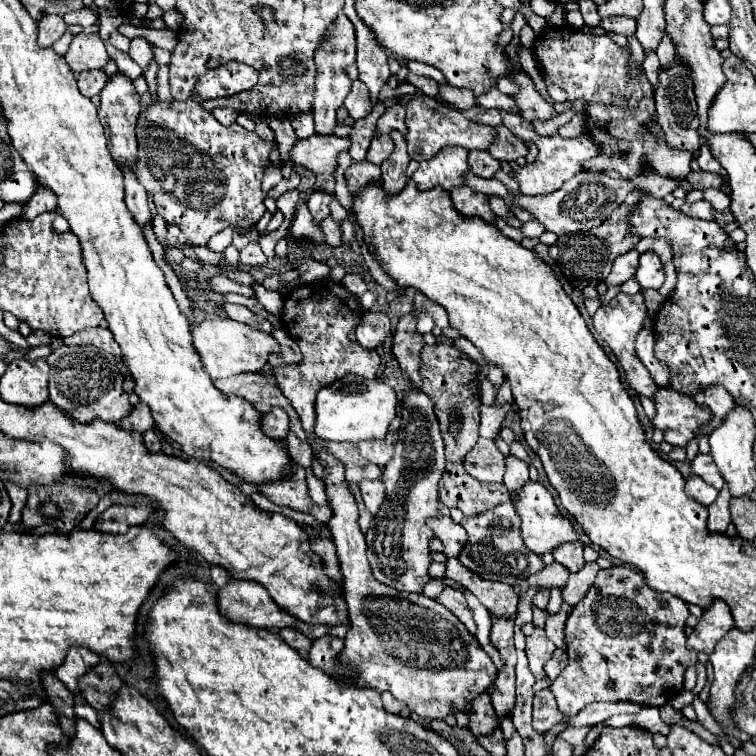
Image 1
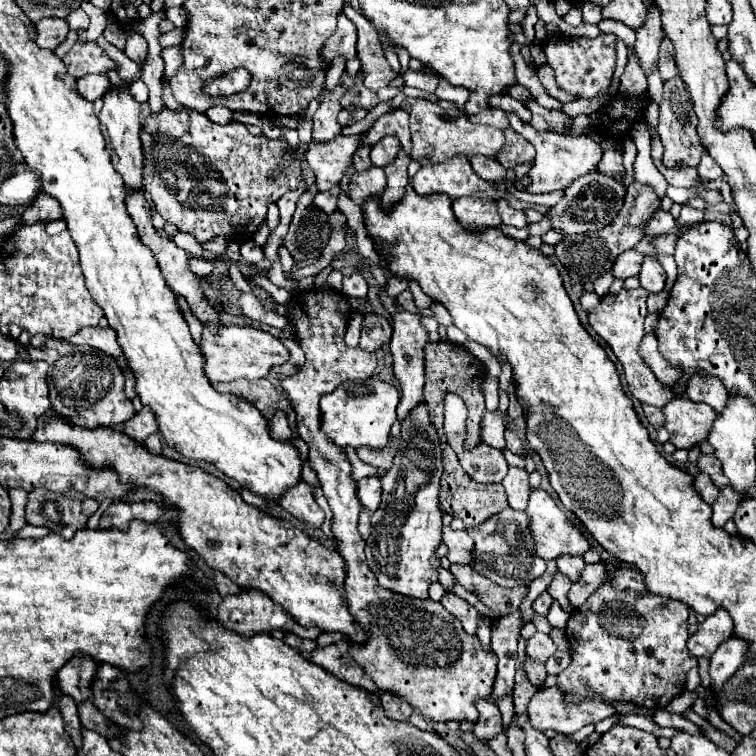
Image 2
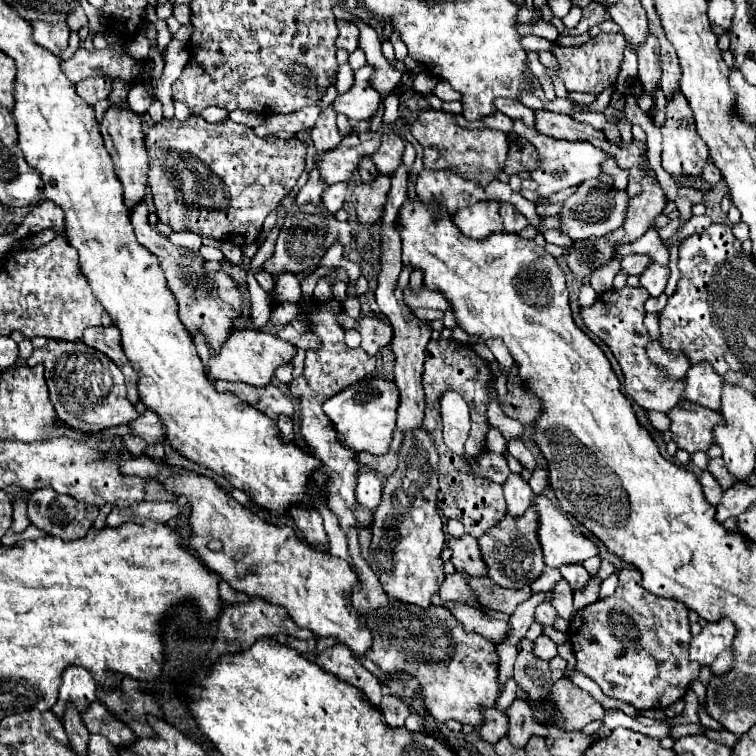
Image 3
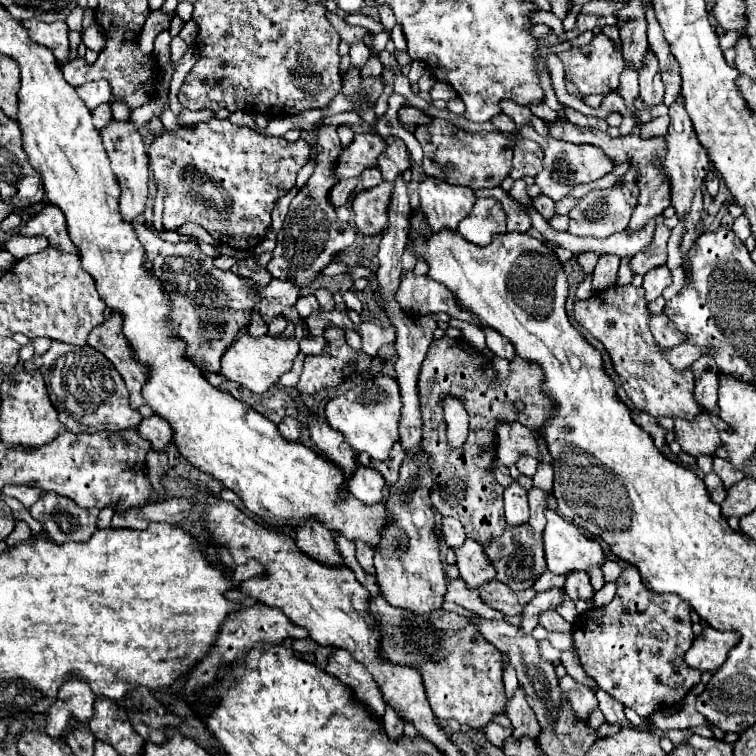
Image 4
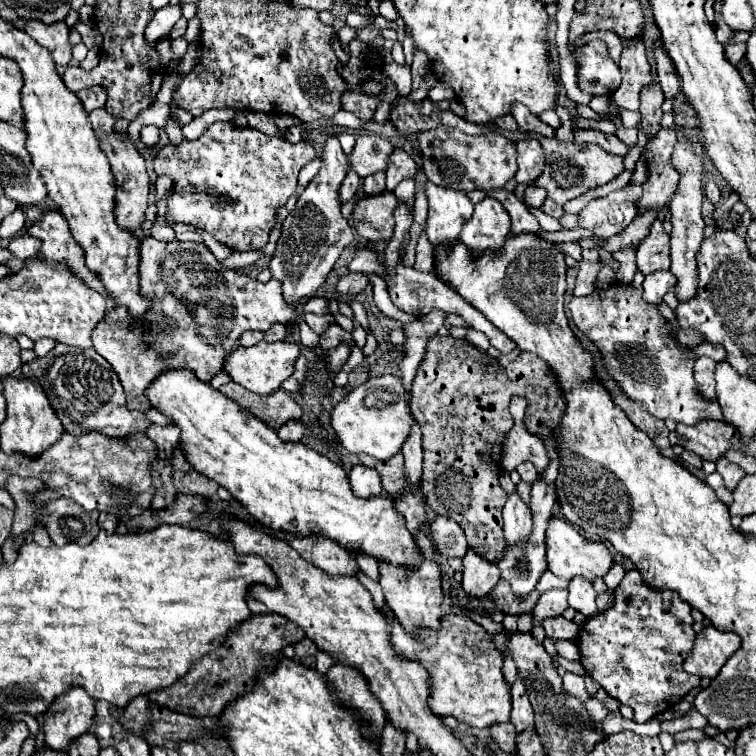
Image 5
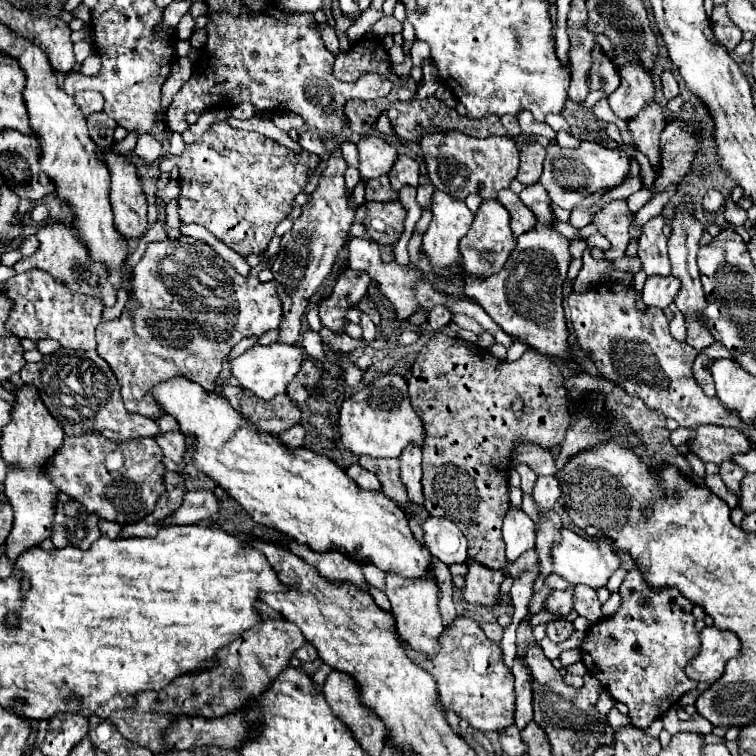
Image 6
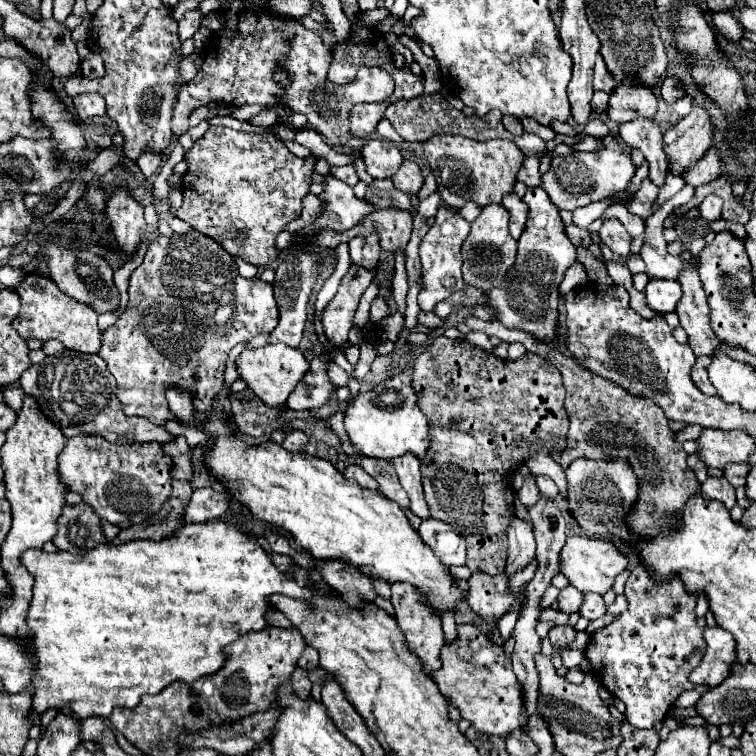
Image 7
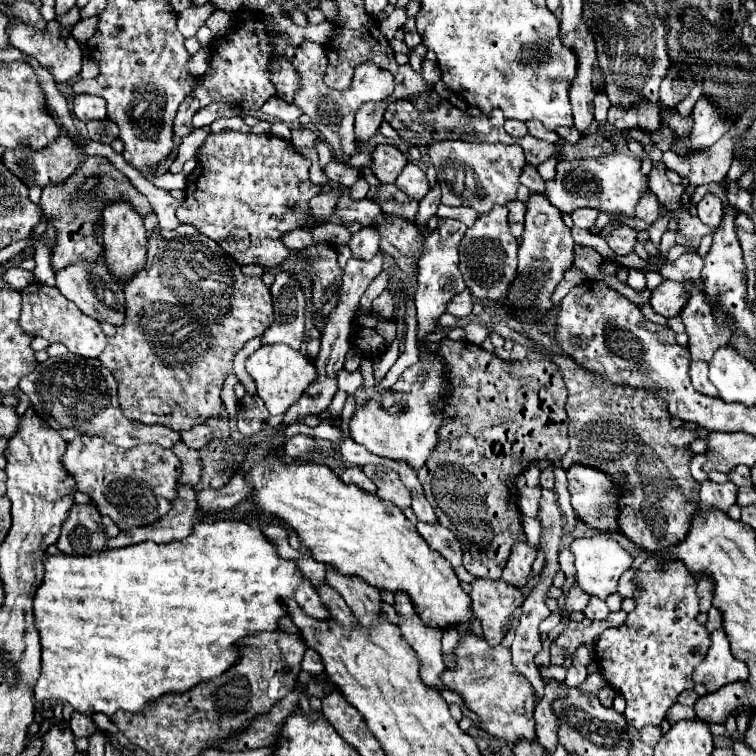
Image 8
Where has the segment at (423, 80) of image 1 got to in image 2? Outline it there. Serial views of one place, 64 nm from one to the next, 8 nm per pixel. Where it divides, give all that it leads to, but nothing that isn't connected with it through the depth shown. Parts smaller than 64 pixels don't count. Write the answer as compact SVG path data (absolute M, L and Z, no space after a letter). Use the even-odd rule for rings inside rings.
M406 70L403 74L403 79L408 86L414 86L414 88L420 88L428 94L434 94L436 86L438 86L438 76L436 74L428 74L428 72L412 72L412 70Z

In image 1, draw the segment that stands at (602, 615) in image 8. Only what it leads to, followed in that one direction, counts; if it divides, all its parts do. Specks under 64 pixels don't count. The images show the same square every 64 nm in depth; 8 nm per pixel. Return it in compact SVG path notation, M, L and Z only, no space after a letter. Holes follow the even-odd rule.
M564 544L564 548L556 548L554 560L562 564L570 574L578 572L584 566L584 556L582 556L582 546L580 544Z

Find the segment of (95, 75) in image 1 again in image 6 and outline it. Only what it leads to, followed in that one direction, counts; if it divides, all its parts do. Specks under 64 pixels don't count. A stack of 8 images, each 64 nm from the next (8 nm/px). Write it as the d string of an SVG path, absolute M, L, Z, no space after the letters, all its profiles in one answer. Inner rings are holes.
M80 92L74 96L74 100L84 116L94 114L94 112L102 112L102 106L104 106L104 98L98 92Z

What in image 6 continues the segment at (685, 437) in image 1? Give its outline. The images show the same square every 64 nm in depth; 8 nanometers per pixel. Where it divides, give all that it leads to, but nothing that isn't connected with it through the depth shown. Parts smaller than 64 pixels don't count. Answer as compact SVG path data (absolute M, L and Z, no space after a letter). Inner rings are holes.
M698 426L696 438L688 444L690 452L696 454L702 462L722 464L732 460L736 454L746 454L752 444L736 428L716 428L716 426Z

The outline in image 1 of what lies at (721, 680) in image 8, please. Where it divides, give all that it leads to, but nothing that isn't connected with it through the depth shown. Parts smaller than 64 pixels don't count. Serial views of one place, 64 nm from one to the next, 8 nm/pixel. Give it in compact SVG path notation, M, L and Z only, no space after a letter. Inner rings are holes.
M716 600L712 608L704 610L700 622L688 636L688 648L704 654L712 654L714 646L720 638L726 636L728 630L734 628L732 614L728 612L728 606L722 600Z

